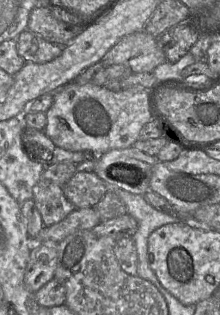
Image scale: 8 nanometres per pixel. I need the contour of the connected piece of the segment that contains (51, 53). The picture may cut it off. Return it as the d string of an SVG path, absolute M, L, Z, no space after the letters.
M29 29L22 31L16 41L18 54L26 62L39 64L50 62L60 56L65 46L49 42Z

